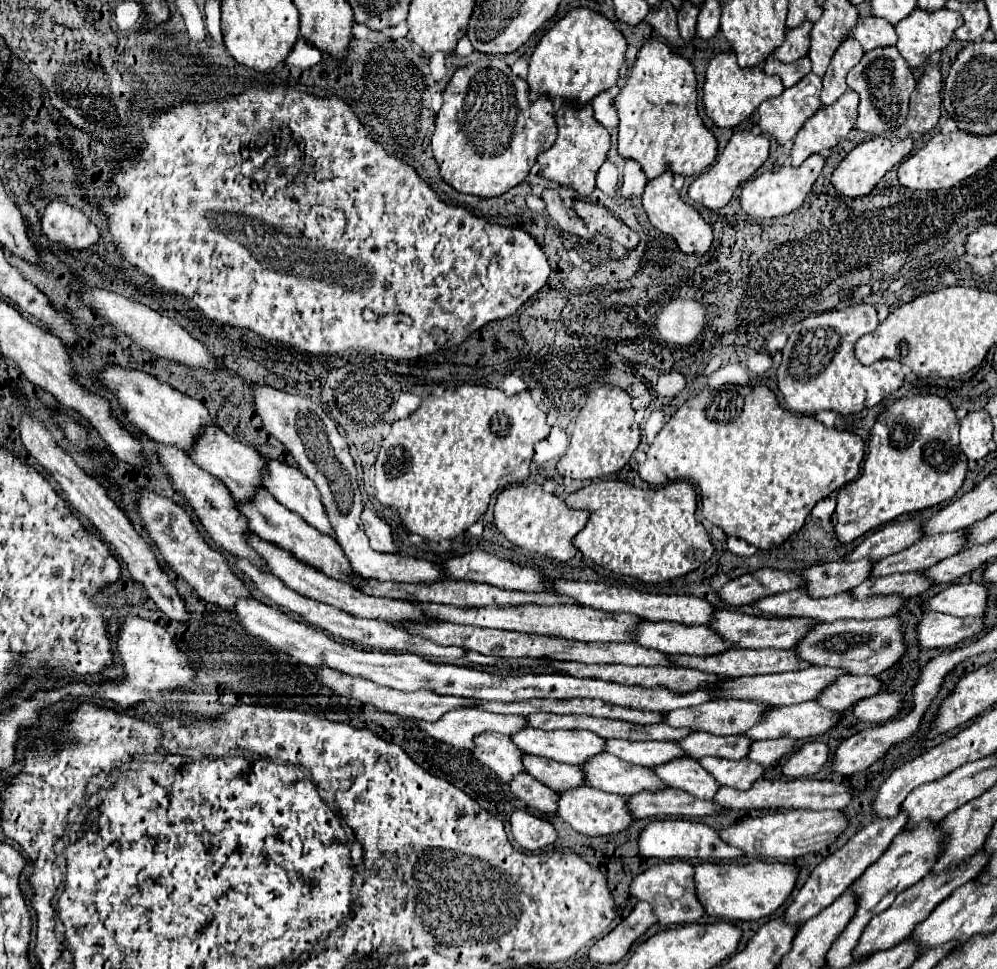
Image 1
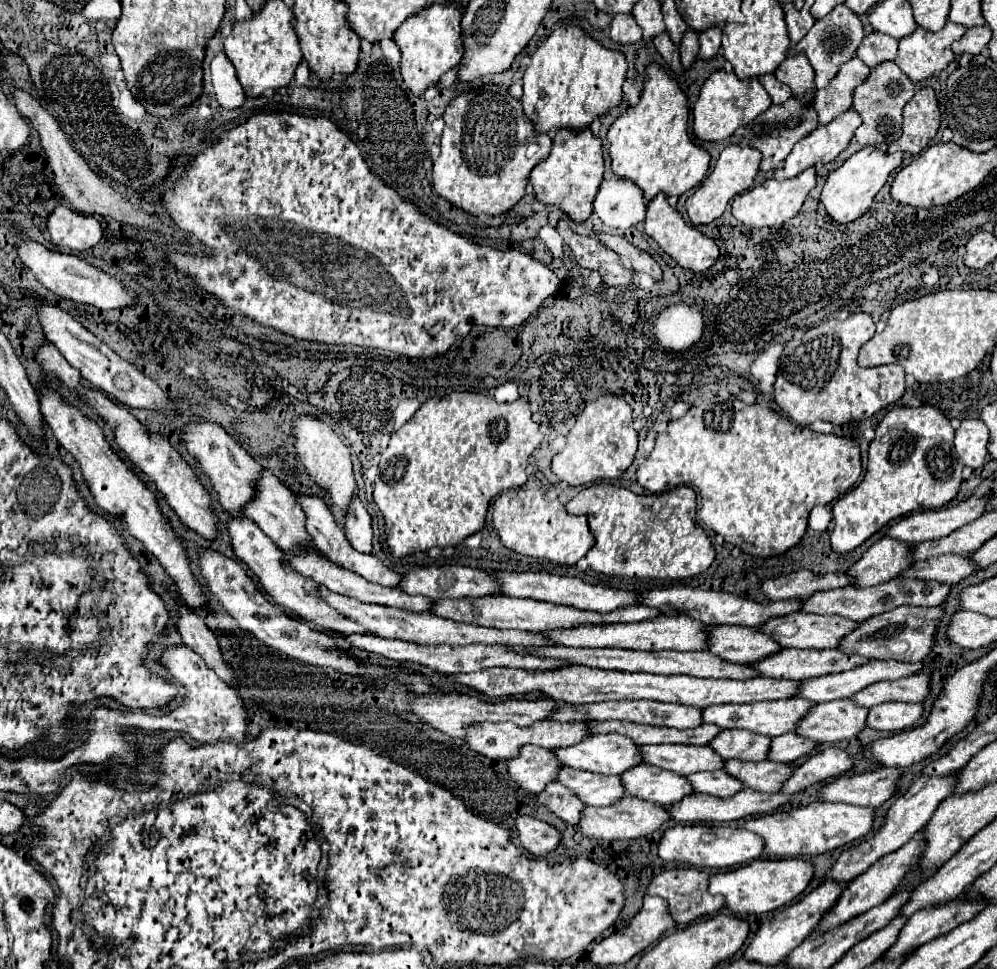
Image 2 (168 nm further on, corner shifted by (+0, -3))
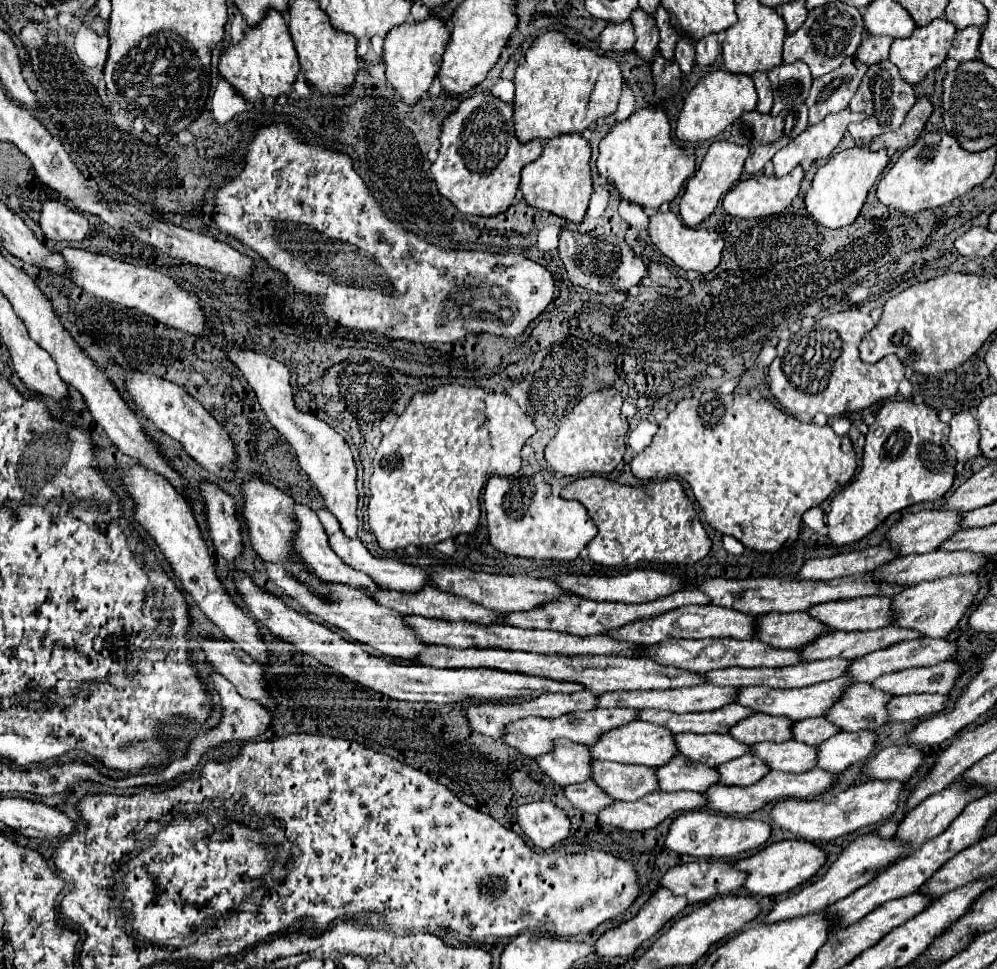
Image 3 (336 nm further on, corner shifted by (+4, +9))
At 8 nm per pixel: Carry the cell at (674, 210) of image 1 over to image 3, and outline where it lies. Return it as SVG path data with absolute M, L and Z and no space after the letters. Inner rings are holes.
M658 212L656 216L652 216L650 226L648 226L648 234L650 234L650 240L654 242L654 246L664 256L668 256L676 266L680 266L684 270L694 270L698 274L708 274L720 264L722 250L724 250L724 238L720 234L708 232L704 228L688 228L672 212Z

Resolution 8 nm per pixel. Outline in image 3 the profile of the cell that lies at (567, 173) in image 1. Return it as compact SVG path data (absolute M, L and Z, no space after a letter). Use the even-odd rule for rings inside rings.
M558 136L544 144L544 152L538 160L524 166L520 192L524 200L540 210L556 214L568 222L580 224L584 220L590 194L592 194L592 180L590 180L590 144L582 136Z

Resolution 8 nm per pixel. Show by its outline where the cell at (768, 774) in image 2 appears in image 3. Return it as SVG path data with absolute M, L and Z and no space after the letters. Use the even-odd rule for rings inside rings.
M798 740L788 742L760 742L752 746L754 754L758 754L772 770L780 772L808 772L818 762L818 750Z

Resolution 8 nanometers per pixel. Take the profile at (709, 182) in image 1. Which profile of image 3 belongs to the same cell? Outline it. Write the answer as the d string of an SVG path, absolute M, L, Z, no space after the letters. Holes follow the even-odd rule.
M730 140L714 142L708 148L708 152L706 152L702 164L700 164L700 168L688 180L686 192L684 192L682 200L680 200L680 216L682 216L682 220L684 220L686 226L694 228L694 226L698 226L702 220L706 220L714 212L714 208L720 202L720 198L732 188L734 182L740 180L746 156L748 156L748 148L740 148L740 146L732 144Z

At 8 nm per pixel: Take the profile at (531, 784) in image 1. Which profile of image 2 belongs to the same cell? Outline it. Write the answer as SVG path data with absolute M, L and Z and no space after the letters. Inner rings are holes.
M550 782L540 794L534 794L532 798L538 804L546 806L560 820L570 824L576 824L576 820L580 820L580 812L584 810L584 804L580 802L580 798L576 798L576 794L568 792L568 788L556 782Z

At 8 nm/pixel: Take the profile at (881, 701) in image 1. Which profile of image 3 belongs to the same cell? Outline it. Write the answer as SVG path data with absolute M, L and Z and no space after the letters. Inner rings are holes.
M908 694L908 696L894 696L892 704L888 704L890 720L908 722L908 720L922 720L932 714L938 714L946 708L948 696L942 694Z

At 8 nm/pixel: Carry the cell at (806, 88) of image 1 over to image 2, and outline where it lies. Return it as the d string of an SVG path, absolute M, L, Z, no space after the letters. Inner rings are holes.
M816 88L810 90L808 94L804 94L802 98L788 98L784 104L774 104L770 106L766 112L762 112L760 116L756 116L744 130L744 138L748 140L748 144L756 150L762 152L762 162L760 162L760 170L772 170L772 168L780 168L782 162L786 160L786 156L790 154L790 150L794 148L794 144L810 134L816 126L818 126L818 114L814 110L814 96L816 96Z

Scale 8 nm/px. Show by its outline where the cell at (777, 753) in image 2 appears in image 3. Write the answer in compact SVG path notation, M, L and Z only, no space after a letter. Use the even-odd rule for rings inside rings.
M824 716L794 722L794 740L800 740L800 742L806 742L812 746L820 746L824 740L828 740L830 736L834 736L838 732L840 732L840 728L836 724L832 724L830 720L826 720Z

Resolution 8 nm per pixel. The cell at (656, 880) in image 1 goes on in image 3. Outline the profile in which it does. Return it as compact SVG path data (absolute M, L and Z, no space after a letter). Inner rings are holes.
M696 860L670 868L660 880L676 896L686 896L688 904L704 902L714 896L738 892L746 882L746 874L730 862Z

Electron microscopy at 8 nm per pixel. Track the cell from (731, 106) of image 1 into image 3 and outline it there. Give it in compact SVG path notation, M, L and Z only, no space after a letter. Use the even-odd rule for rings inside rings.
M714 70L706 74L686 98L684 108L678 116L676 138L686 140L686 142L700 142L700 140L716 138L736 118L740 118L746 112L752 112L756 108L756 102L758 102L758 96L756 96L750 76Z

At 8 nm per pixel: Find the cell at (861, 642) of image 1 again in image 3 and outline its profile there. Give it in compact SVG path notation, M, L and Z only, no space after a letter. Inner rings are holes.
M962 574L962 576L944 576L938 580L926 580L916 586L908 586L904 592L894 596L892 610L896 614L896 626L912 628L922 632L928 638L946 638L952 628L962 620L968 606L976 600L980 590L978 574Z

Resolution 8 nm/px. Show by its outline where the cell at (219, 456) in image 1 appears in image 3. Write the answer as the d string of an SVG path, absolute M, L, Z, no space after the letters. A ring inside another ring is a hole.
M296 504L296 516L298 516L298 532L296 532L296 550L300 552L300 556L304 558L304 562L324 580L324 582L338 582L338 584L346 584L346 586L352 586L356 590L362 590L366 592L368 596L372 596L374 592L380 590L380 586L364 572L358 572L354 568L348 568L340 556L336 556L336 552L332 552L330 544L328 544L328 536L316 516L314 510L310 510L308 506L302 506L302 504Z

